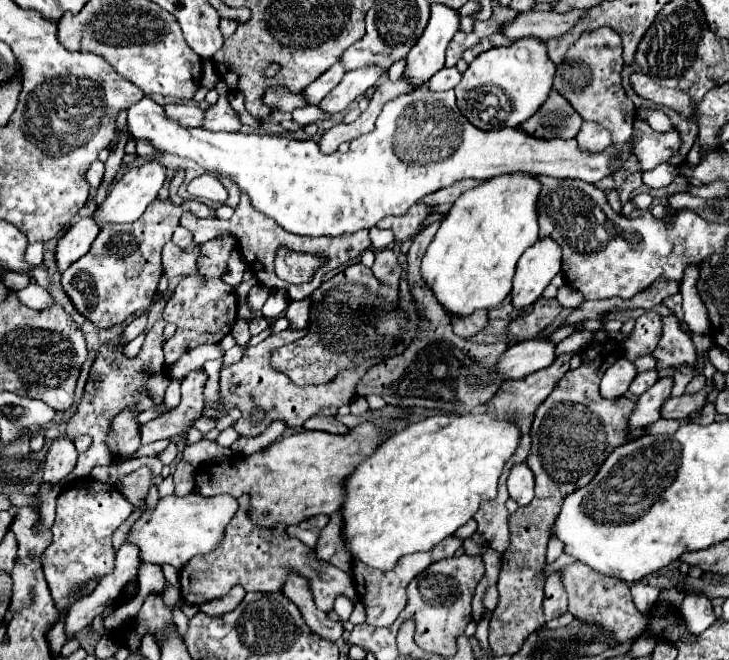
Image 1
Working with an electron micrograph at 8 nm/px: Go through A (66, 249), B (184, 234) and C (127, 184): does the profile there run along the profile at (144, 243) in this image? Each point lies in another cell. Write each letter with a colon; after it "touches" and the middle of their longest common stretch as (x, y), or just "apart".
A: touches (86, 253)
B: touches (173, 232)
C: touches (135, 220)

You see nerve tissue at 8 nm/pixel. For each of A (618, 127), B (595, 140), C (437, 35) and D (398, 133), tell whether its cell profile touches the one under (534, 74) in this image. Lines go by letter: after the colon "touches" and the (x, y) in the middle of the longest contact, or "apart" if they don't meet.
A: touches (552, 77)
B: apart
C: apart
D: touches (474, 124)

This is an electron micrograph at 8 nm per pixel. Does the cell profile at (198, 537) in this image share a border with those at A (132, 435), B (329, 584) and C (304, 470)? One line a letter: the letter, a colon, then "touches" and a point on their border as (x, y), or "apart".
A: apart
B: touches (223, 540)
C: touches (215, 495)

